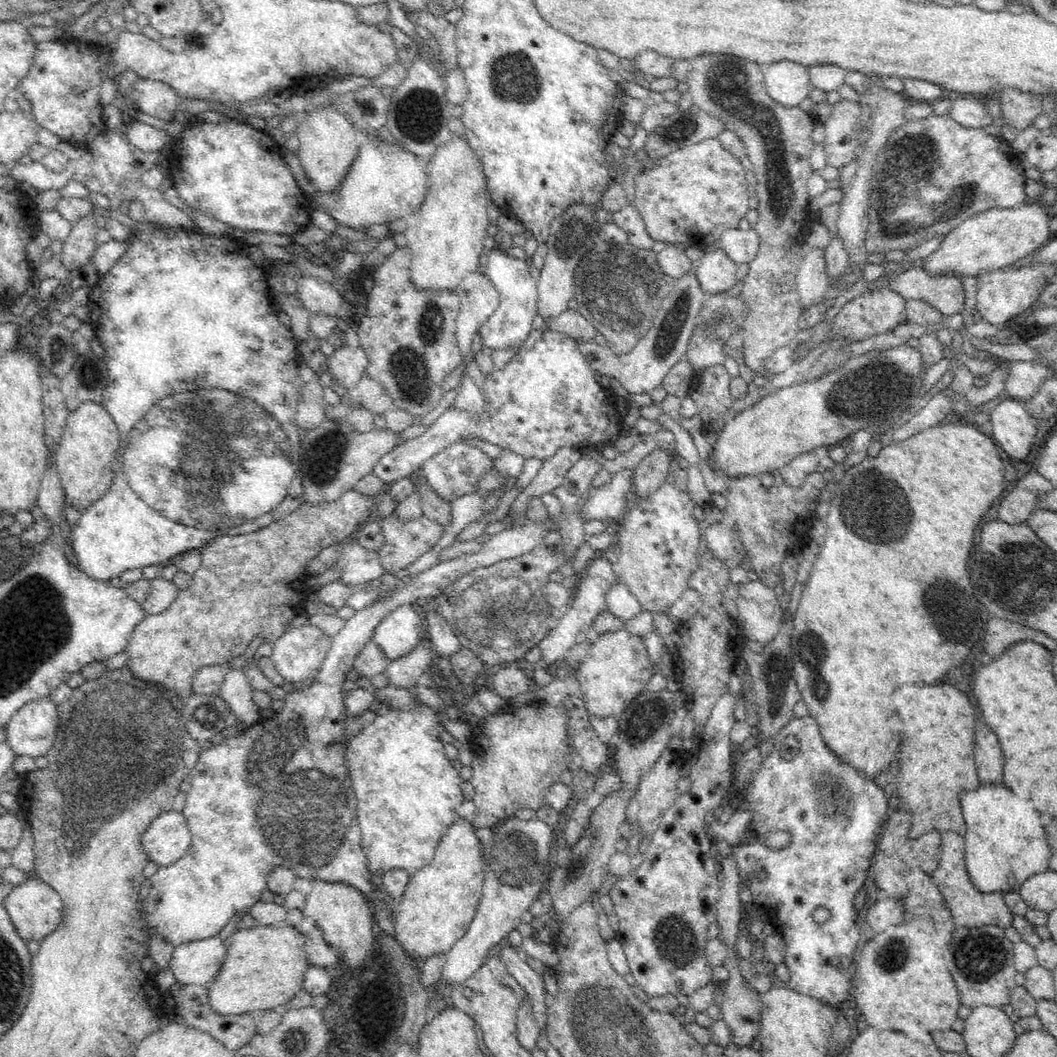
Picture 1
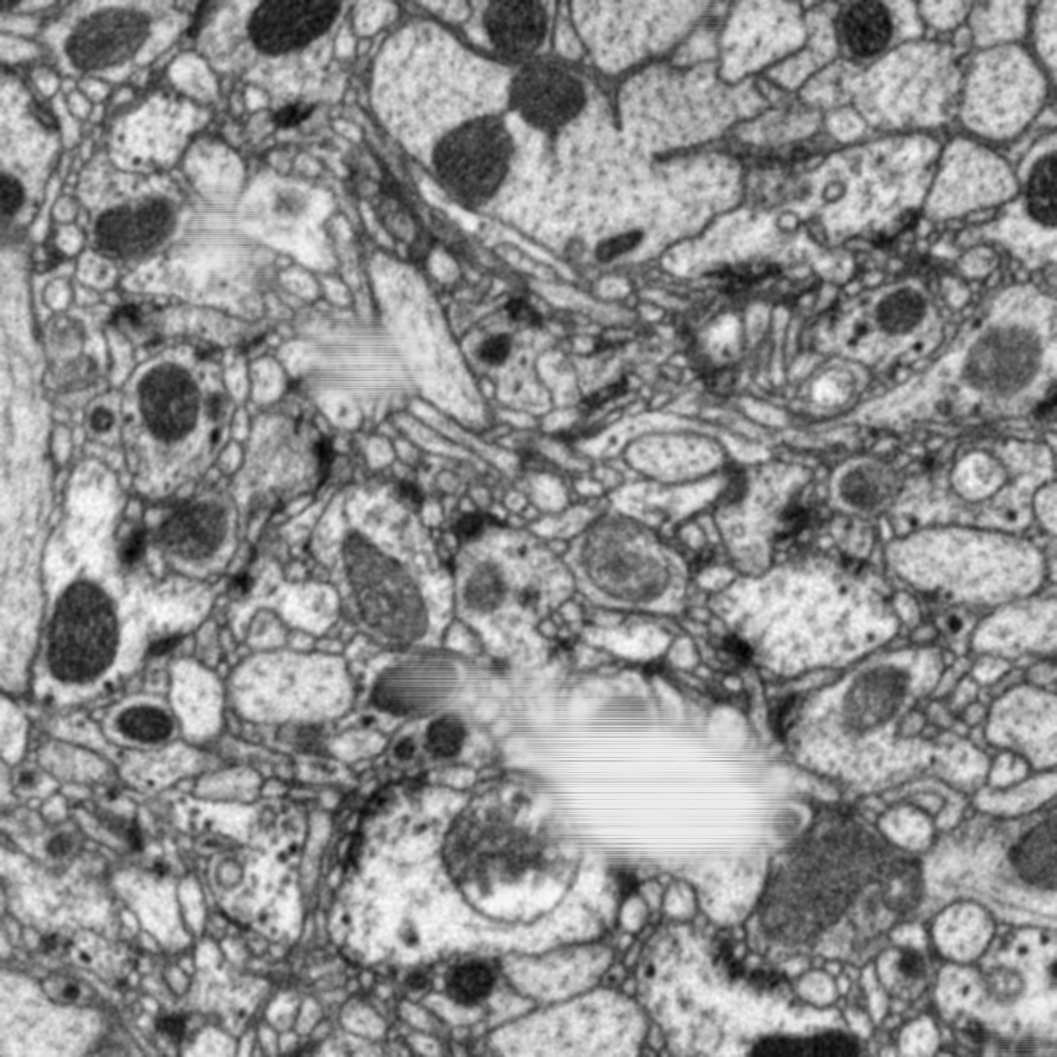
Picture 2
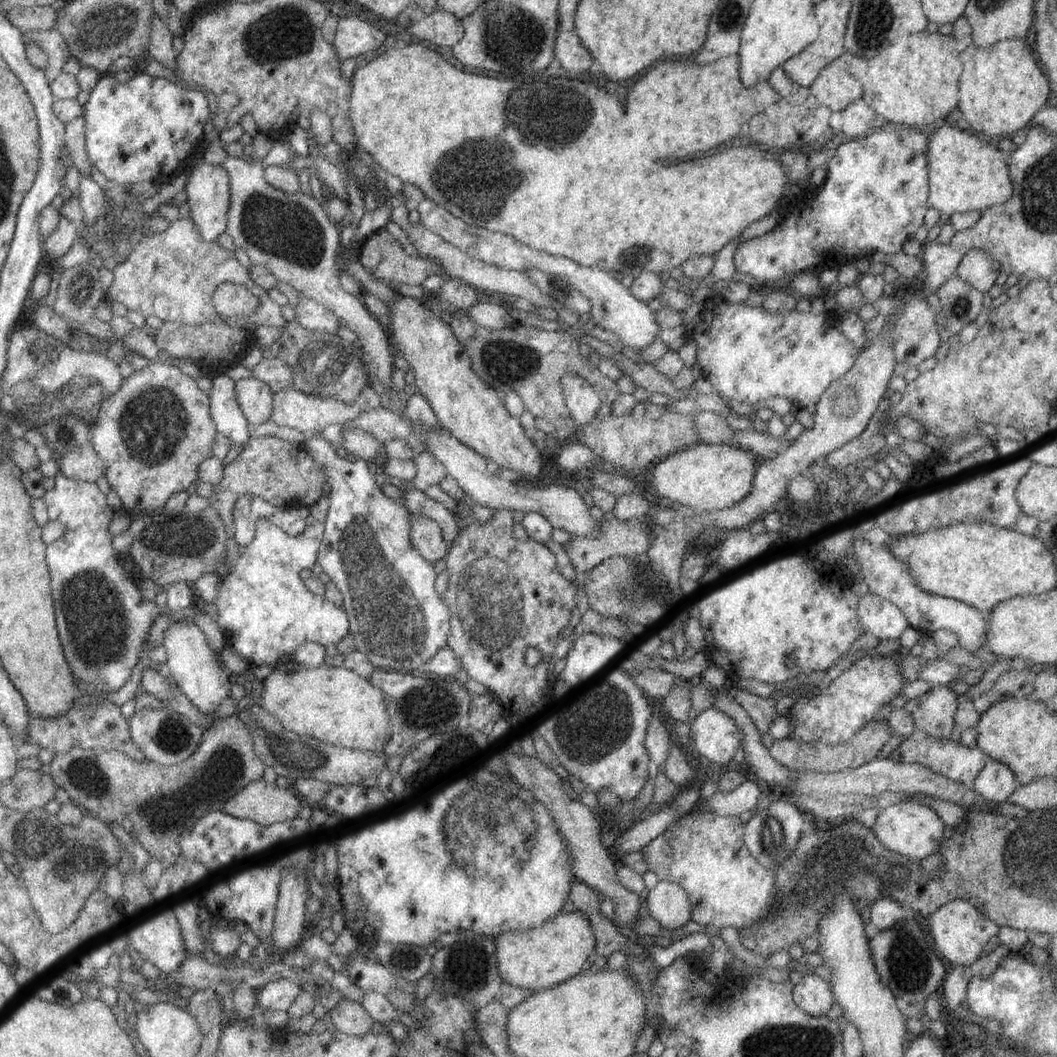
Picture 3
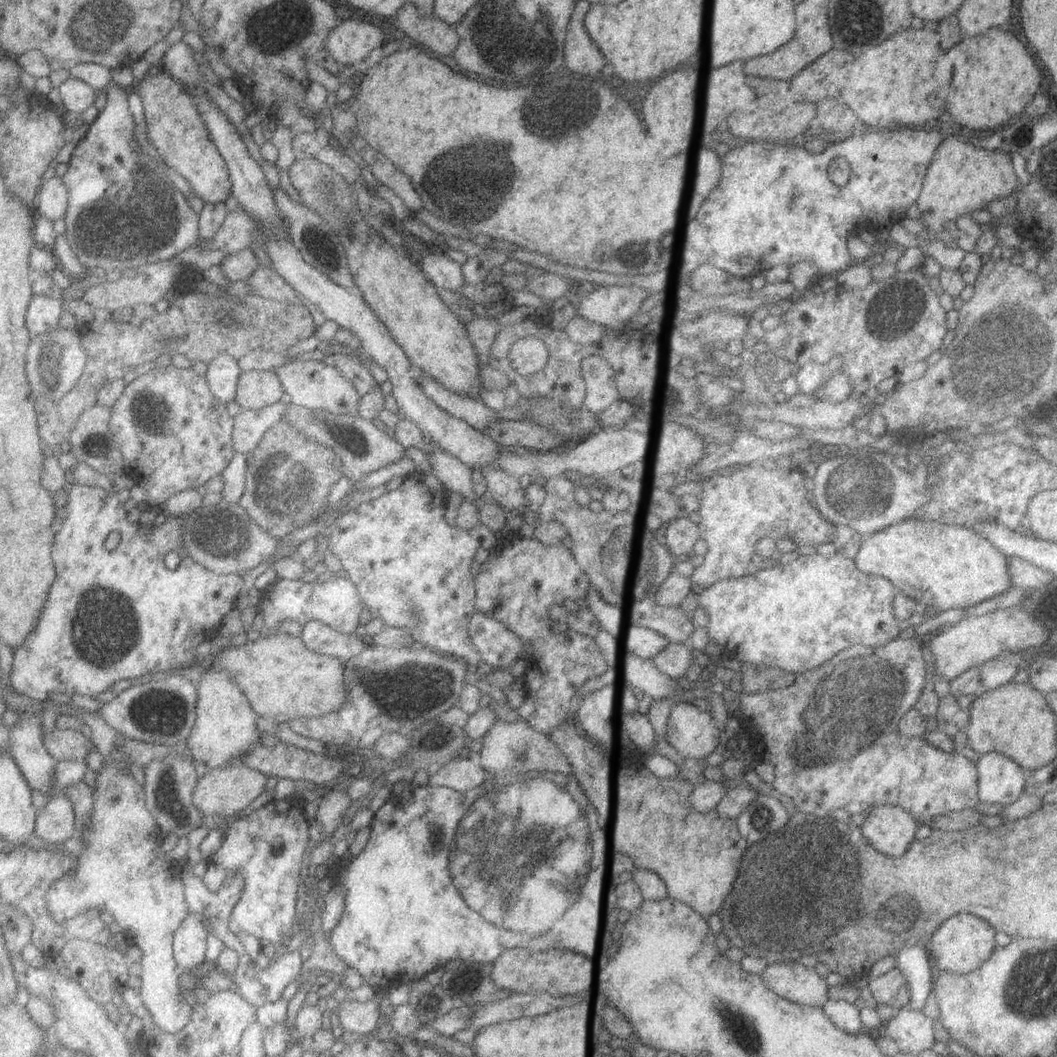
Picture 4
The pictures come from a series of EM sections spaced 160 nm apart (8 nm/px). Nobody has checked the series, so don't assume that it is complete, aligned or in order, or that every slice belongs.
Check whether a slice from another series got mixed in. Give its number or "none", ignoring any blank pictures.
none

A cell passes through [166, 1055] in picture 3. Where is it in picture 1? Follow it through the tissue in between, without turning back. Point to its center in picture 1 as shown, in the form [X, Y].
[14, 132]

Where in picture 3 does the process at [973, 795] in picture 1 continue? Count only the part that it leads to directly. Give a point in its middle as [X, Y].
[779, 24]

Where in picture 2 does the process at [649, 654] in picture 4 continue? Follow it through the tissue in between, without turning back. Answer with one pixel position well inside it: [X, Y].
[637, 646]

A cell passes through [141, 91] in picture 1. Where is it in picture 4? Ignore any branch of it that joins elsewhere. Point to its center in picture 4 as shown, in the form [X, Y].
[190, 940]

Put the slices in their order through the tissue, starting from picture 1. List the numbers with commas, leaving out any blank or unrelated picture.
1, 4, 2, 3

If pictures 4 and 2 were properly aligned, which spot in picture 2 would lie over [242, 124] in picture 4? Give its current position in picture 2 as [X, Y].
[253, 116]

